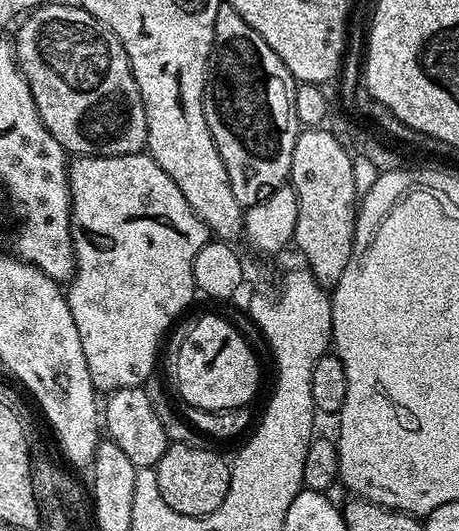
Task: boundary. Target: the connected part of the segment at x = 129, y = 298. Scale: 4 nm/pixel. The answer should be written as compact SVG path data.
M148 153L135 155L83 155L69 163L69 228L73 238L73 278L67 283L67 298L71 317L75 317L75 329L79 329L79 341L83 341L83 357L87 357L87 369L91 373L94 388L101 393L112 393L120 387L140 387L149 375L154 374L157 363L157 350L161 347L161 338L169 331L169 326L189 307L195 296L193 286L193 266L195 257L203 245L210 242L211 235L205 222L187 205L187 197L179 193L179 185L163 173L163 169Z

